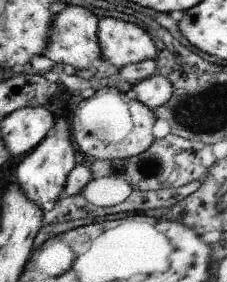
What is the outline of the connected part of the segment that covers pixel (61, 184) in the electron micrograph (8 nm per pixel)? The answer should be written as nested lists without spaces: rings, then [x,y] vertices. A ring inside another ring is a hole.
[[[56,117],[55,129],[18,165],[17,182],[27,197],[37,205],[44,206],[48,202],[56,202],[62,198],[67,186],[67,178],[76,164],[76,153],[70,144],[68,122],[63,117]]]

